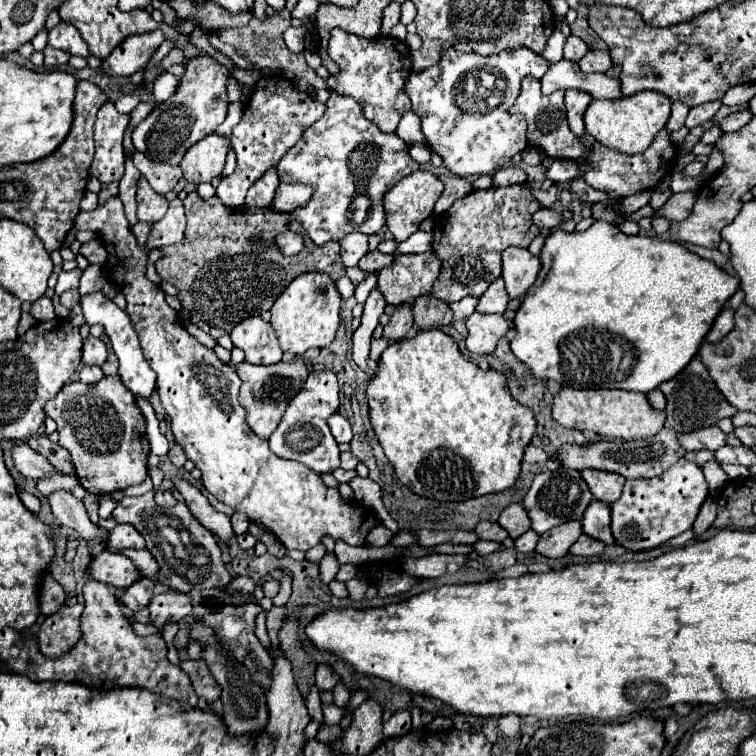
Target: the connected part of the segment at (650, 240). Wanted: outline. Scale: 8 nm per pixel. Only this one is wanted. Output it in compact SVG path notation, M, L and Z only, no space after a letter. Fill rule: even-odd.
M593 221L593 225L583 233L567 233L567 231L555 231L547 237L545 247L541 251L541 271L537 277L537 283L529 289L529 293L523 297L523 303L515 317L515 329L517 335L511 341L513 353L533 371L539 379L555 379L563 387L577 387L577 389L625 389L625 391L639 391L649 393L651 389L659 387L661 383L673 379L679 371L683 371L689 361L699 351L707 331L711 329L715 317L725 307L727 299L739 289L739 277L729 275L727 271L719 269L715 263L701 259L697 253L691 253L687 247L675 241L665 241L659 237L645 237L645 235L623 235L615 225L607 221Z

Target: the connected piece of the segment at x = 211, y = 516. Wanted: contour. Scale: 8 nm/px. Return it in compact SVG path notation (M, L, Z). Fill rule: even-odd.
M173 477L171 479L173 485L179 489L179 493L185 497L185 505L189 507L191 515L205 527L209 529L213 535L217 535L225 545L229 545L229 541L233 539L233 529L231 529L231 521L225 513L219 513L215 511L207 497L193 485L189 483L187 479L181 479L181 477Z

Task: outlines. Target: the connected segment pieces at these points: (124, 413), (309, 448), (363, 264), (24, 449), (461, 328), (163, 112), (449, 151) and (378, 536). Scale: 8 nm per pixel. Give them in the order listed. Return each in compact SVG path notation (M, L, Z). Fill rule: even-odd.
M105 375L95 385L87 385L81 381L63 385L63 389L49 403L45 403L43 411L57 423L59 445L71 453L77 479L89 493L109 495L113 491L121 491L147 479L149 441L145 435L145 419L135 403L135 397L129 393L129 389L125 389L125 385L121 385L121 379L117 375Z
M329 369L311 371L307 383L291 399L279 427L269 437L269 449L283 459L291 459L291 461L299 461L307 465L315 473L329 473L337 469L339 467L339 447L327 425L327 417L333 415L337 407L339 407L339 385L337 385L335 373Z
M371 251L371 253L367 253L365 257L361 257L361 261L359 261L359 267L363 269L363 271L367 271L367 273L371 273L371 271L381 271L381 269L385 269L385 267L389 267L391 263L393 263L393 255L383 255L383 253L379 253L379 251Z
M27 443L13 445L11 455L13 455L15 467L25 477L31 477L31 479L37 481L37 479L41 479L41 477L45 477L49 473L55 473L55 469L51 467L51 463L43 455L39 455L37 451L33 451Z
M465 297L465 299L461 299L461 301L457 301L457 303L451 303L449 307L451 307L451 311L453 311L453 325L455 325L455 329L463 335L463 337L467 337L467 327L465 327L465 321L469 319L469 315L473 315L475 313L475 307L477 307L477 303L479 303L479 299L477 297Z
M205 55L191 59L185 65L183 81L177 91L159 107L155 107L133 131L133 145L147 159L157 163L179 165L185 151L199 139L213 133L227 117L227 81L231 79L231 69L213 57Z
M451 47L445 51L441 65L433 65L421 73L411 73L405 89L413 101L413 111L421 117L425 139L443 157L443 165L453 175L479 177L495 173L499 167L509 163L515 153L521 153L527 147L525 117L511 115L509 107L517 99L521 79L525 75L541 79L547 69L547 59L527 47L501 51L491 57L459 53ZM475 67L497 77L491 89L477 83L477 95L475 89L467 91L467 81L475 75Z
M377 525L377 527L369 533L367 543L369 543L371 547L383 547L383 545L389 545L393 537L395 537L393 531L389 531L389 529L383 527L383 525Z

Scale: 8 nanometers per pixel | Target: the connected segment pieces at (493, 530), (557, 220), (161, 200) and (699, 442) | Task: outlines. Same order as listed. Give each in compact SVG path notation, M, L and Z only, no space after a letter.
M481 521L481 523L475 527L475 533L477 533L481 539L499 541L499 543L507 537L507 531L505 531L499 523L491 523L491 521Z
M541 207L541 209L533 215L533 223L535 223L539 229L555 229L555 227L559 227L563 221L565 221L565 219L563 219L557 211L545 209L545 207Z
M145 177L139 179L139 187L137 187L137 219L139 221L147 221L147 223L155 223L159 219L163 219L163 215L167 213L167 205L169 201L165 199L165 195L155 193L149 183L145 181Z
M711 425L711 427L705 427L705 429L695 429L695 431L689 431L689 433L681 433L679 443L687 451L697 451L697 449L717 451L719 447L725 445L725 433L717 425Z

